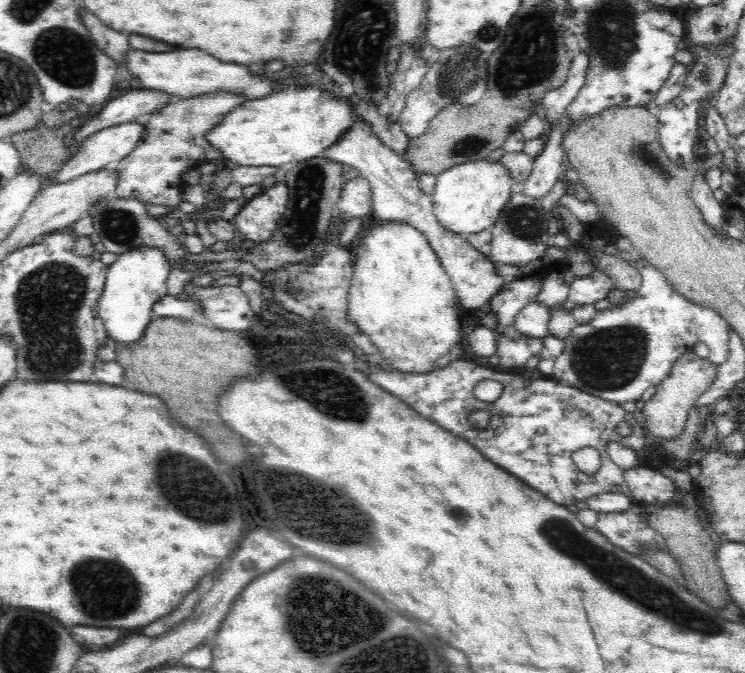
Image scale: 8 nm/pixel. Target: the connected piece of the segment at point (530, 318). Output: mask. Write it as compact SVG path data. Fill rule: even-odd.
M538 301L529 302L522 307L515 318L516 329L528 337L544 338L550 335L550 307Z

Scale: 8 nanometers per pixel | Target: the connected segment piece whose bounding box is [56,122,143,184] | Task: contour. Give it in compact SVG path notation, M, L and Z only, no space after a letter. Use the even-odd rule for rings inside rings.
M130 122L95 132L58 170L56 182L72 182L126 158L138 142L142 129L139 123Z

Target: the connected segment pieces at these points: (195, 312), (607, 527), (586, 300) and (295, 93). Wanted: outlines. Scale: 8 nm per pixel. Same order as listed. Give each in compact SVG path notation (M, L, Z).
M167 293L161 296L151 306L151 316L159 316L160 318L178 318L184 320L200 321L209 325L207 320L201 316L201 308L197 306L195 300L189 300L185 297L173 297Z
M638 506L618 514L598 514L594 529L616 548L640 559L648 550L670 553L665 540L647 525L649 515Z
M597 269L586 277L576 277L563 302L563 310L571 313L572 308L576 306L593 304L596 300L602 300L610 289L613 289L610 279Z
M303 87L302 89L282 89L266 98L247 100L234 106L222 120L206 131L206 142L219 152L222 159L239 166L282 166L286 162L299 163L321 156L354 119L362 117L378 133L380 141L396 154L404 155L410 139L397 124L389 124L387 116L379 116L378 106L373 104L353 105L348 97L334 100L328 93Z

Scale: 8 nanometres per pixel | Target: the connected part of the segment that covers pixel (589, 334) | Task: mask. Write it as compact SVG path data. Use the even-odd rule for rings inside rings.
M636 257L634 262L641 274L641 285L636 292L629 293L629 299L612 305L607 309L597 311L588 324L576 326L565 338L564 352L556 358L551 378L570 385L582 392L616 404L638 402L650 388L660 386L679 356L692 351L696 344L703 342L709 350L709 359L721 368L728 356L728 331L729 325L722 315L710 305L696 304L688 300L681 293L668 284L666 277L651 265L646 259Z

